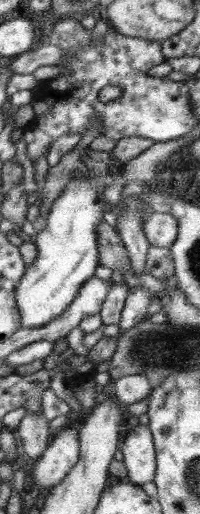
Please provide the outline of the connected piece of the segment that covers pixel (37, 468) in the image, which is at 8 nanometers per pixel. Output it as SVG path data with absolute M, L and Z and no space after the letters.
M79 425L64 427L51 438L49 447L30 468L34 483L46 489L56 486L73 469L80 458Z

